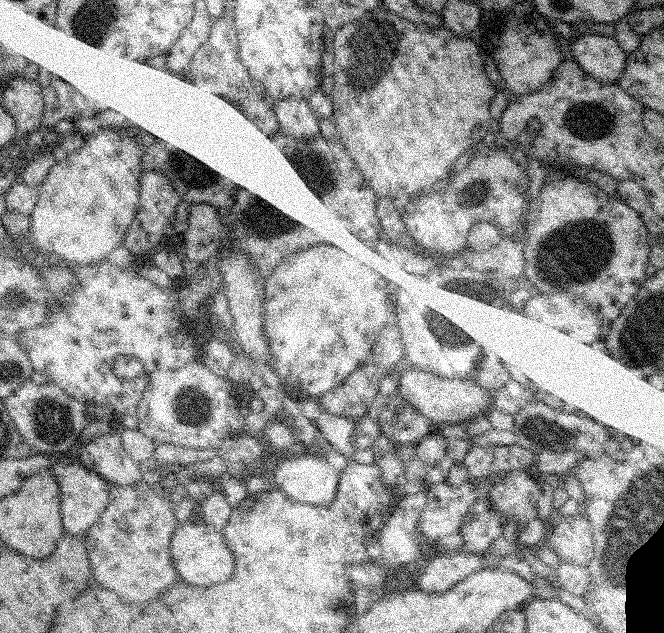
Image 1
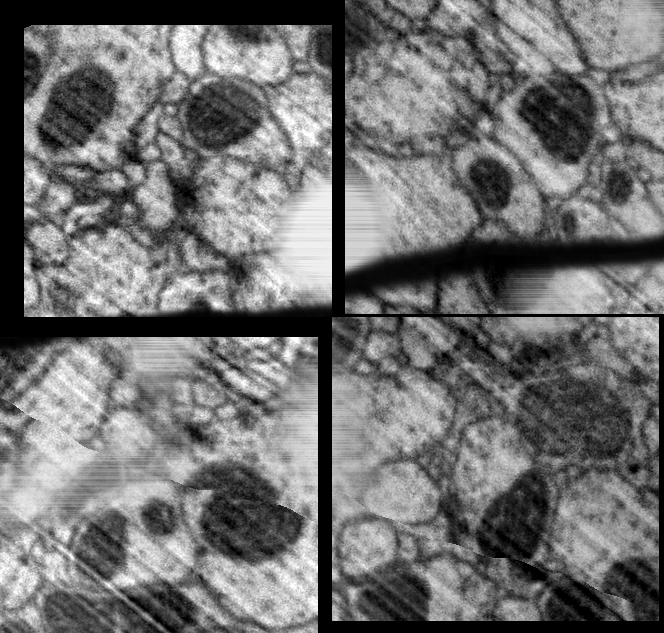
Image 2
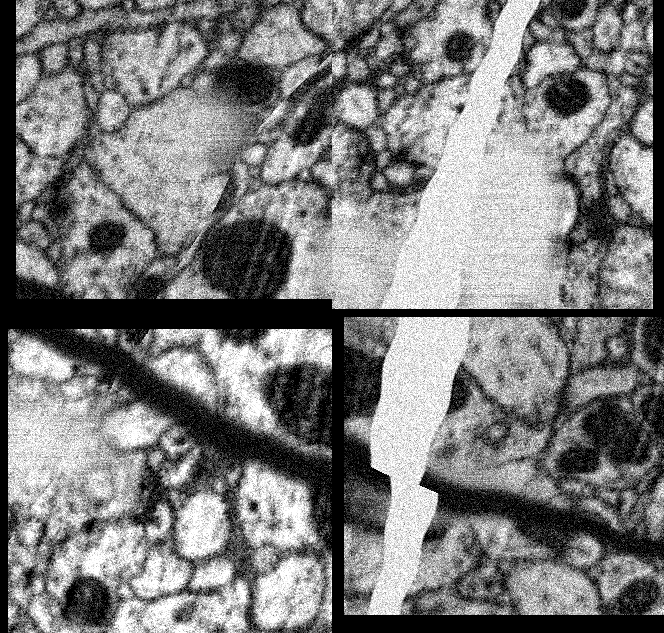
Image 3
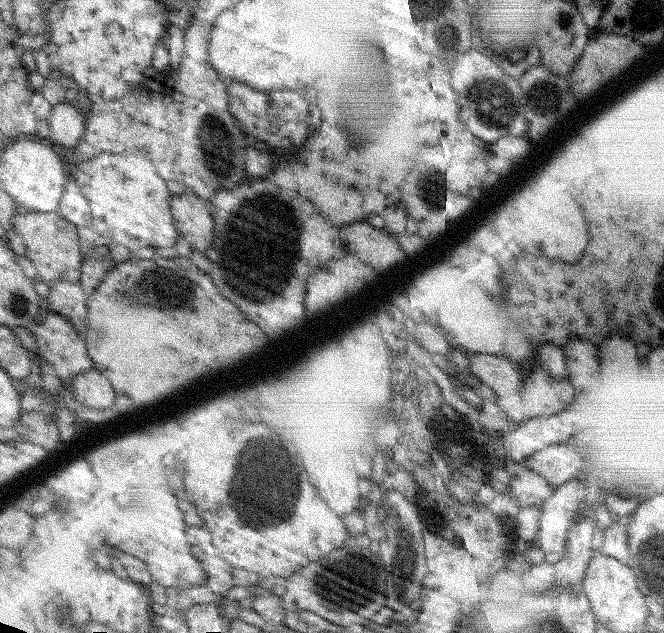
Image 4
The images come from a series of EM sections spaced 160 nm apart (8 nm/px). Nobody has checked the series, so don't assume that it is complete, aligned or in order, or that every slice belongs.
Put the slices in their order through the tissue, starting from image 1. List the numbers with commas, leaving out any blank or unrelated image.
1, 4, 3, 2

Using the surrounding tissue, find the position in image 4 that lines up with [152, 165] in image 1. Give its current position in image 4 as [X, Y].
[211, 104]

